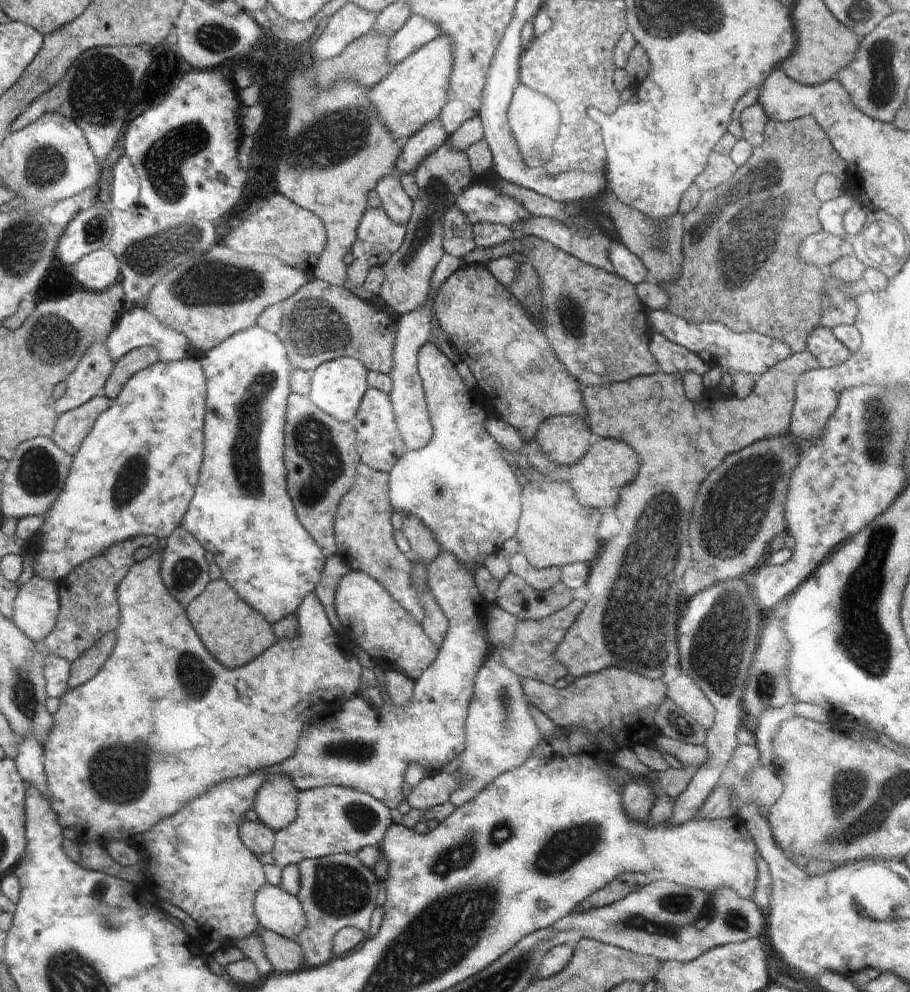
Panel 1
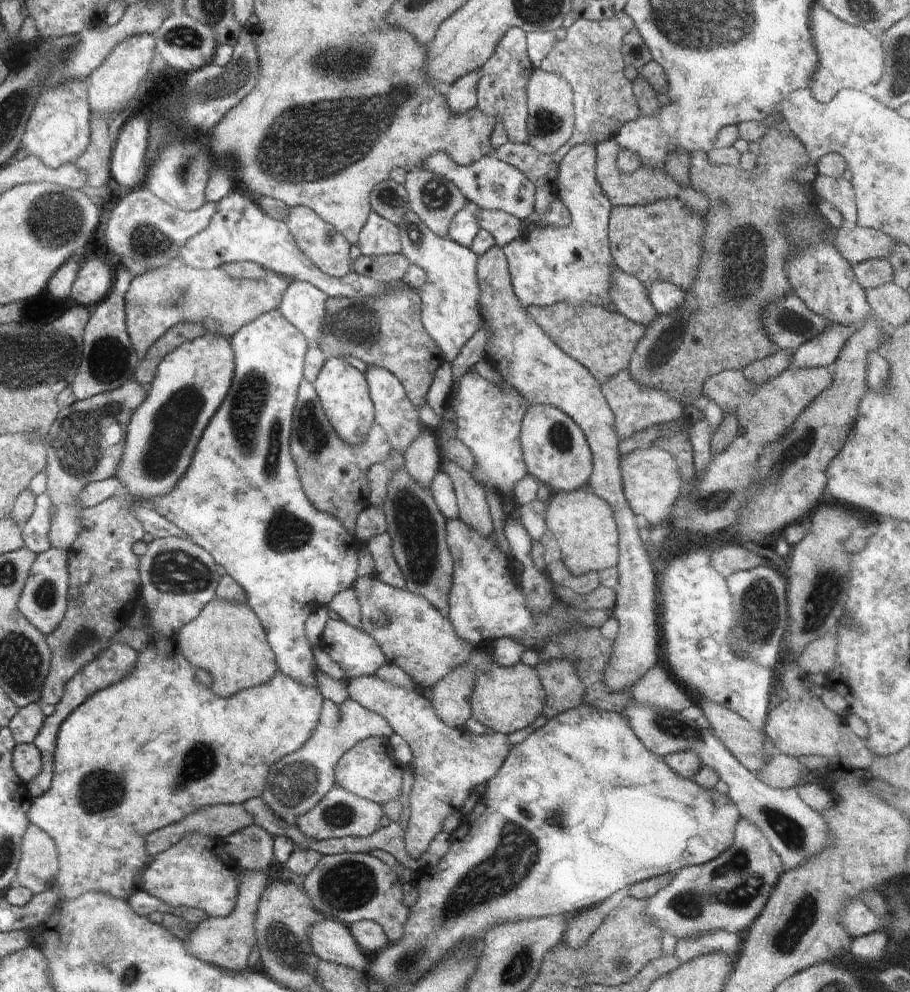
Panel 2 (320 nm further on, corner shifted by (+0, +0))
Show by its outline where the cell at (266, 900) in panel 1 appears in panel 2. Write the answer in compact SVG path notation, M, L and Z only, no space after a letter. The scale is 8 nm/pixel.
M328 918L310 927L309 937L314 954L322 961L346 965L366 974L371 955L360 948L344 923Z

